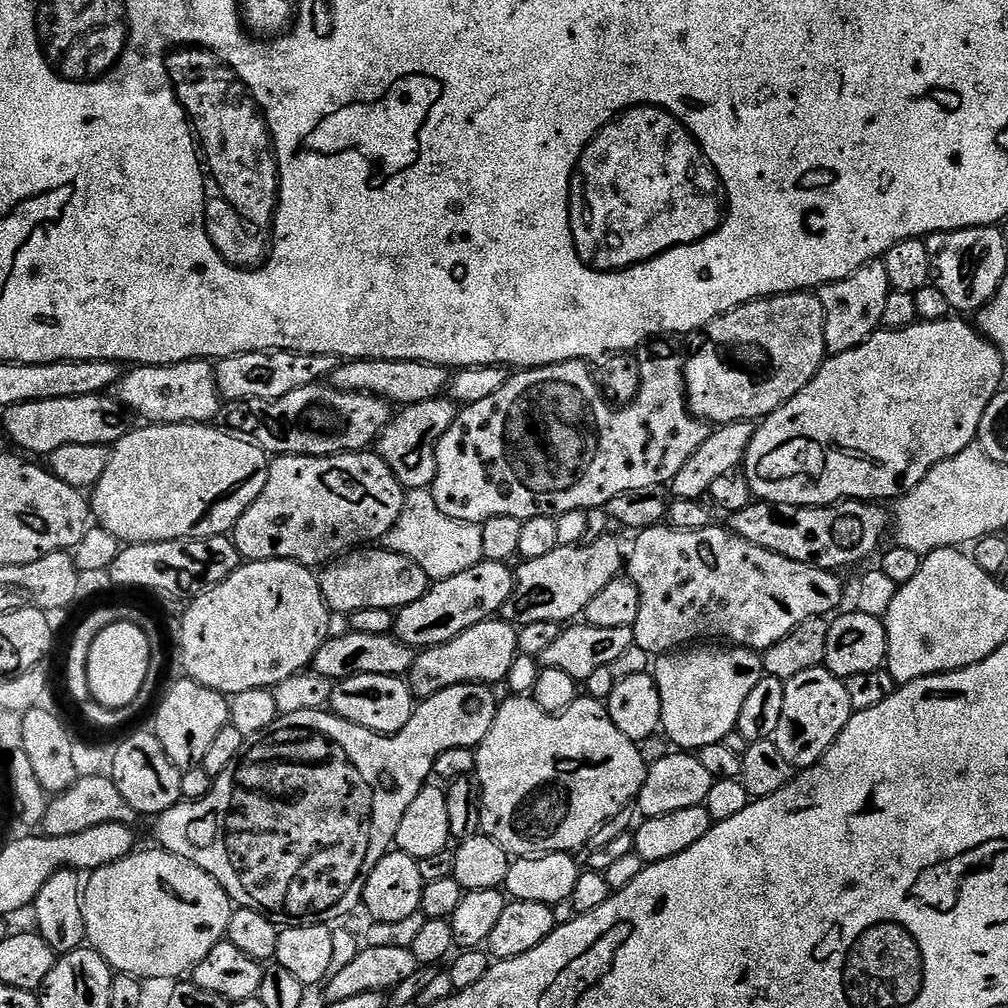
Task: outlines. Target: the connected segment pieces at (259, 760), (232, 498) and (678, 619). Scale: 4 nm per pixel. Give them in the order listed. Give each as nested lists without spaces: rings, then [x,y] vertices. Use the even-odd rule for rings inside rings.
[[[459,684],[450,686],[438,694],[434,694],[429,700],[421,700],[412,709],[410,722],[402,726],[393,736],[382,736],[379,732],[371,732],[354,722],[346,722],[341,716],[337,716],[331,710],[310,709],[302,710],[300,713],[284,714],[276,717],[276,720],[255,741],[256,744],[240,753],[221,776],[212,781],[210,794],[201,800],[189,800],[175,804],[170,810],[155,817],[156,840],[165,852],[173,852],[184,860],[189,860],[194,866],[198,866],[210,878],[222,886],[222,890],[232,900],[233,905],[258,910],[270,922],[274,922],[280,928],[293,928],[294,926],[310,926],[311,924],[331,925],[332,920],[340,920],[343,916],[351,914],[355,908],[361,907],[364,898],[364,887],[366,878],[370,878],[370,870],[378,866],[378,862],[395,845],[398,825],[402,823],[406,809],[414,798],[418,798],[420,791],[429,783],[436,767],[436,759],[446,750],[455,748],[477,749],[486,738],[490,726],[496,717],[498,702],[494,698],[491,687],[487,684]]]
[[[154,424],[151,426],[133,427],[115,444],[111,449],[106,470],[102,478],[98,478],[95,488],[90,492],[90,512],[95,523],[99,527],[110,530],[114,538],[118,538],[125,545],[130,544],[153,544],[154,542],[170,542],[171,540],[200,540],[203,536],[228,536],[236,527],[238,518],[246,514],[246,510],[262,494],[268,477],[268,466],[270,463],[269,453],[265,452],[258,444],[251,440],[243,439],[227,430],[221,430],[216,426],[208,424]]]
[[[657,526],[654,528],[642,528],[635,533],[636,541],[632,544],[632,553],[626,556],[626,576],[638,586],[640,605],[638,606],[638,618],[632,625],[632,638],[634,643],[642,650],[646,650],[649,658],[663,656],[667,653],[683,649],[693,642],[727,642],[732,646],[763,650],[774,646],[778,638],[786,638],[798,622],[806,622],[806,618],[815,616],[827,617],[828,612],[835,613],[840,603],[844,600],[844,584],[839,580],[835,571],[827,568],[815,568],[802,562],[794,562],[790,558],[782,558],[782,554],[774,554],[770,550],[762,550],[762,546],[754,546],[754,542],[746,542],[746,538],[738,538],[738,534],[729,532],[727,527],[713,526],[702,530],[678,530],[671,526]]]

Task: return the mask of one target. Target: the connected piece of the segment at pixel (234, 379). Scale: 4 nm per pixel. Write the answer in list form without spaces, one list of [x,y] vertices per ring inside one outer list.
[[[247,352],[225,356],[215,365],[216,385],[221,397],[230,400],[277,400],[293,390],[302,390],[302,386],[319,384],[327,381],[335,368],[342,363],[341,357],[330,354],[302,354],[301,352]]]

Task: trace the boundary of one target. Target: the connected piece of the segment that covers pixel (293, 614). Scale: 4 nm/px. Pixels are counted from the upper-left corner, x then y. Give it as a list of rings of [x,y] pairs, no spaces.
[[[254,560],[241,563],[220,584],[215,584],[191,601],[180,624],[180,660],[187,679],[197,680],[223,696],[233,697],[242,690],[272,690],[284,679],[299,676],[311,665],[314,654],[328,637],[327,602],[323,600],[317,573],[293,560]]]

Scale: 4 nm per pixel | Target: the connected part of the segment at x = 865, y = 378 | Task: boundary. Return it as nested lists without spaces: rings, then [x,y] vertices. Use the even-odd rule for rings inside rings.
[[[949,318],[938,322],[917,322],[905,328],[889,328],[873,332],[871,338],[862,342],[854,350],[837,352],[829,355],[821,364],[816,376],[794,398],[790,398],[778,410],[759,421],[752,433],[752,441],[748,452],[744,455],[742,471],[750,482],[750,490],[756,500],[765,500],[768,504],[785,504],[786,506],[826,506],[838,504],[841,500],[867,500],[869,502],[895,502],[905,496],[934,466],[954,458],[954,454],[962,454],[962,450],[973,447],[978,437],[978,426],[982,422],[982,414],[986,414],[986,406],[996,393],[1001,391],[1004,380],[1006,361],[1000,357],[1000,351],[980,333],[975,323],[968,324],[964,318]]]

